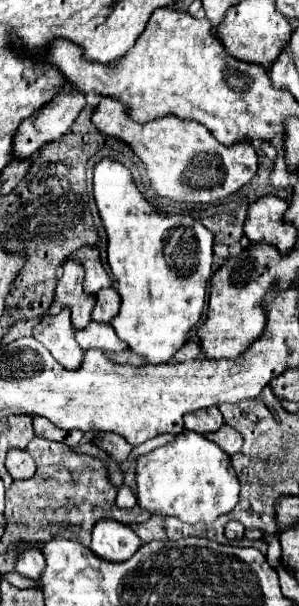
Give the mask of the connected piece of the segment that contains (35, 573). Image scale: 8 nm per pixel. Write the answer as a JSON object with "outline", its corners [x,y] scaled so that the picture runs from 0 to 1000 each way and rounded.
{"outline":[[[94,906],[67,916],[60,929],[54,929],[54,942],[80,952],[94,952],[100,959],[134,959],[140,949],[147,949],[147,936],[154,936],[154,926],[140,919],[140,913],[127,906]]]}

